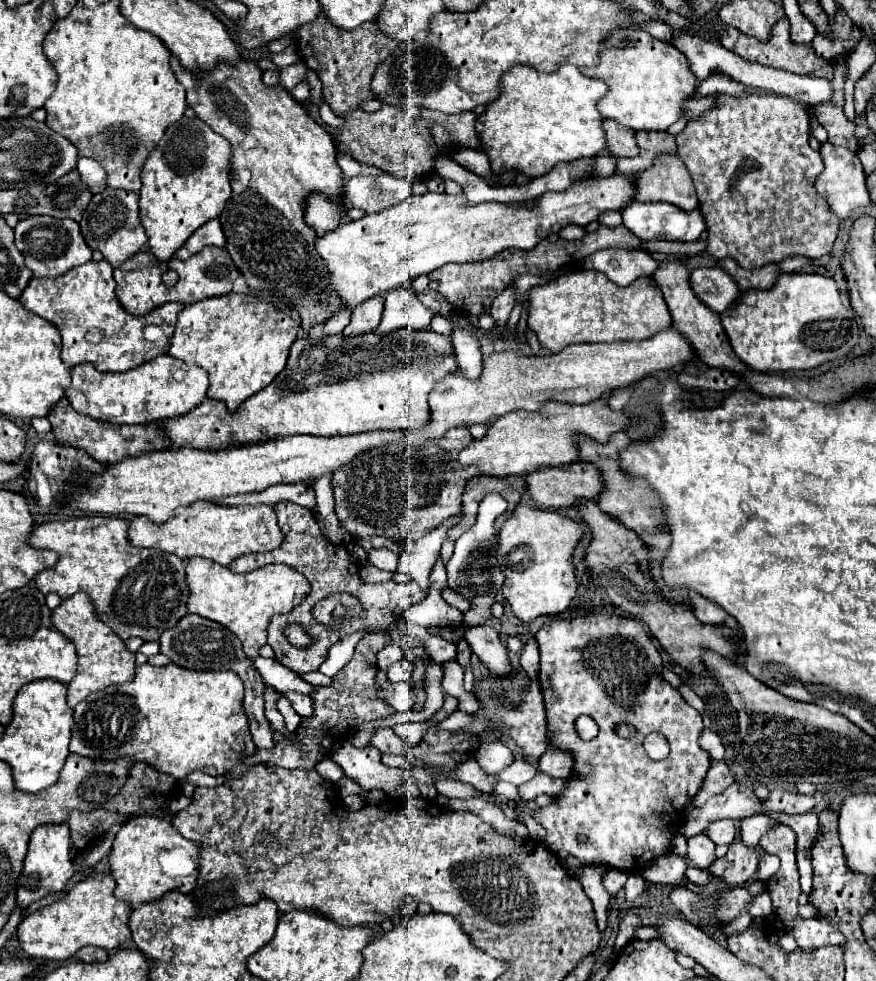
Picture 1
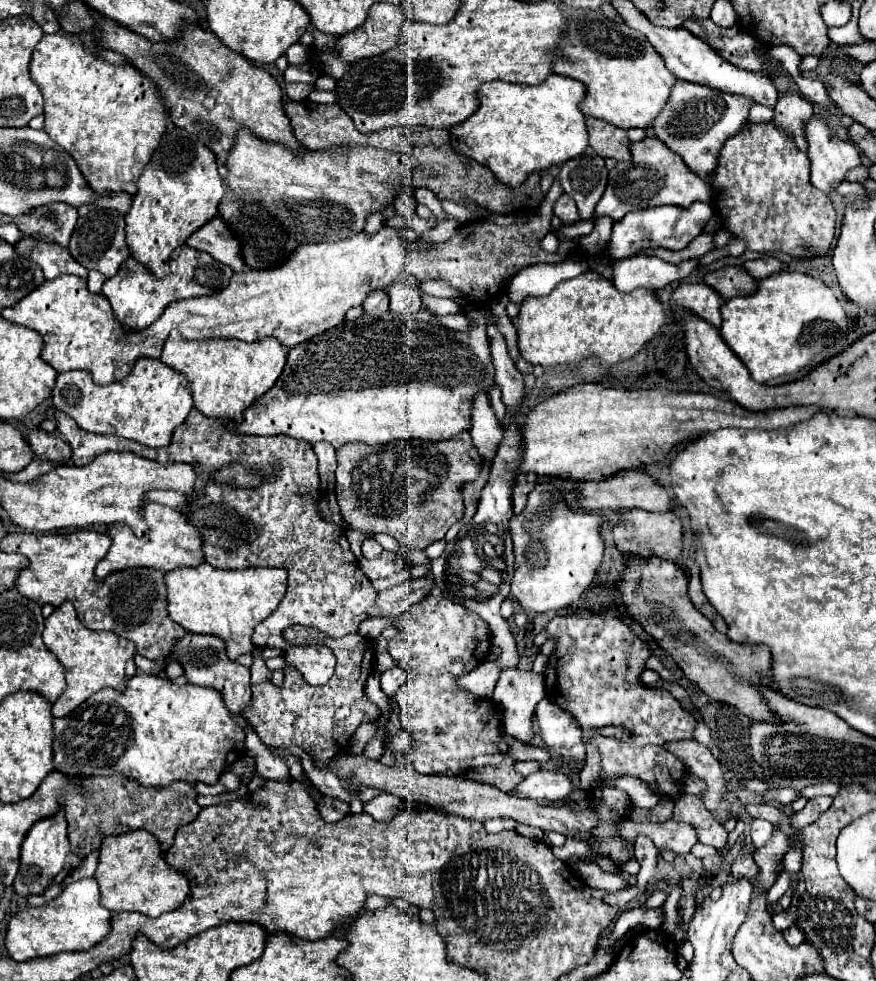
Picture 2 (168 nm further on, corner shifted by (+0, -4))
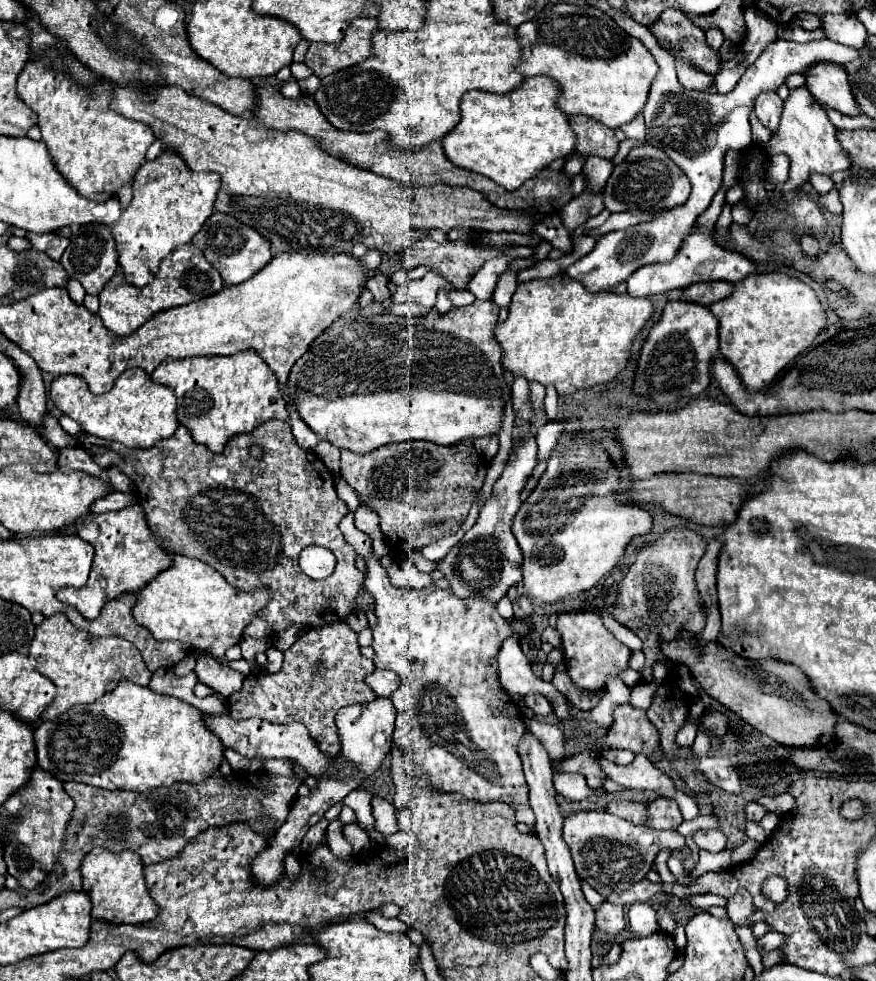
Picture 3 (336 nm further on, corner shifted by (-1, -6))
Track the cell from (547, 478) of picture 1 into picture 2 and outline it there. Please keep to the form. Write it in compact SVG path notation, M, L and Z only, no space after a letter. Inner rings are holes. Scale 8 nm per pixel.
M620 471L618 475L606 479L606 481L584 481L580 483L580 503L586 511L602 511L602 509L646 509L646 511L672 511L674 501L666 493L666 489L656 483L646 471Z

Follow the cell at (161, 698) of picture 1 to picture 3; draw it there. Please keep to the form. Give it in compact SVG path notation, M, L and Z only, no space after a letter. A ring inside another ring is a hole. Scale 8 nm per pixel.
M119 681L119 685L111 693L105 693L95 703L75 705L69 711L65 711L63 715L59 715L55 721L39 723L39 727L35 729L35 745L37 745L39 767L49 771L59 781L81 781L81 783L103 787L103 789L125 789L125 791L135 791L135 793L145 793L145 791L151 791L151 789L157 789L157 787L167 787L167 785L173 785L173 783L179 783L179 781L205 781L207 777L211 777L211 773L215 773L215 769L221 767L221 763L225 759L223 757L225 745L219 741L219 737L215 737L215 733L211 733L211 729L207 729L207 725L203 721L203 713L197 707L185 703L183 699L163 695L163 693L155 693L155 691L151 691L149 687L143 687L143 685L135 685L133 681Z

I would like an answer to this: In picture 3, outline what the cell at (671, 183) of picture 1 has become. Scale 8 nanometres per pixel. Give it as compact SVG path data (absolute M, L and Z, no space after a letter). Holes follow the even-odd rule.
M641 145L633 147L629 155L623 159L623 163L613 169L603 191L603 201L605 209L609 209L611 213L629 211L637 215L637 213L657 213L663 209L683 205L689 193L691 183L685 177L685 173L671 161L671 157L663 153L659 147Z

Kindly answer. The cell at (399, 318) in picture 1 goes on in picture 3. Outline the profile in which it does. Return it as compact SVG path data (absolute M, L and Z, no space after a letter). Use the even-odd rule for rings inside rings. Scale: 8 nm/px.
M427 273L423 279L419 281L407 281L405 285L397 287L397 291L393 293L391 301L393 303L419 303L419 305L425 305L425 307L433 307L435 303L435 295L437 295L437 289L453 289L451 283L447 283L445 279L437 277L437 273Z

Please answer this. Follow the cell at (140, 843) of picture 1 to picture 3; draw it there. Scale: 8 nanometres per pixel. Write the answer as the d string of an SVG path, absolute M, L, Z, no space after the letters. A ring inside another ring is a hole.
M91 849L81 865L83 875L83 889L89 893L93 909L93 919L107 919L111 923L143 923L151 921L159 909L155 909L155 901L147 893L147 883L143 877L143 861L139 861L137 853L129 849L111 853L109 849Z

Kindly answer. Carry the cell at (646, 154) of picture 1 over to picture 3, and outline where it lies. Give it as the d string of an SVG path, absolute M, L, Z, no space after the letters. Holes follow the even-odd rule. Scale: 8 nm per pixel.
M640 113L631 123L627 123L621 127L626 138L642 140L646 137L646 126L644 117Z

